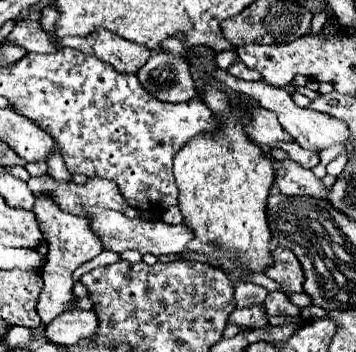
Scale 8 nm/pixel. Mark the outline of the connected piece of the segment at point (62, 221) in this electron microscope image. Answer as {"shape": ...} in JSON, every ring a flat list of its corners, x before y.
{"shape":[[37,197,35,199,35,207,33,207,33,213,37,215,39,223,41,223,41,229,45,231,47,235,47,247,49,247,49,253,47,253,47,263,45,267,41,269,41,277,45,281,45,289,41,291,41,297,39,297,39,305,37,305,37,313,41,315,41,321,43,323,51,323,59,313,63,311,69,311,67,303,71,303,75,297,71,293,71,287,73,287,73,271,97,257,103,249,101,249,101,241,97,239,97,235,93,235,91,227,89,227,89,221,85,217,77,217,77,215,67,215,63,213,55,203,53,199,49,197]]}

